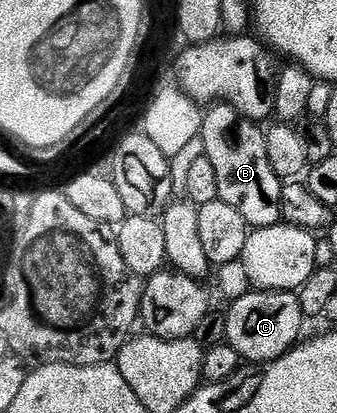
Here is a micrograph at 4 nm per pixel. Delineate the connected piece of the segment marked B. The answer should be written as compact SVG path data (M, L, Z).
M229 102L211 103L205 109L202 118L201 144L201 151L208 158L208 162L212 162L212 166L216 169L216 179L220 181L219 200L228 202L228 206L232 206L232 210L239 212L240 218L244 218L251 229L267 228L282 220L284 181L278 177L276 170L272 170L272 162L268 162L266 133L255 121L250 120L235 104Z

